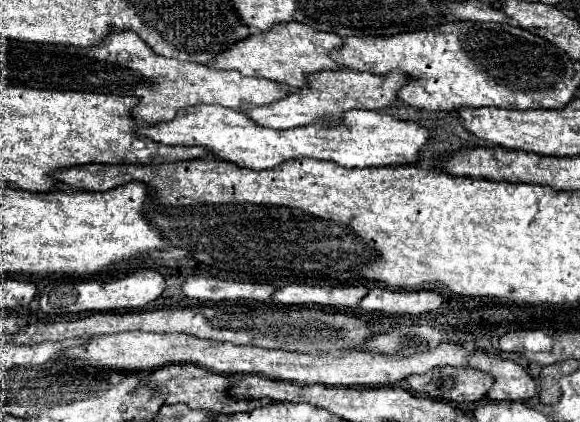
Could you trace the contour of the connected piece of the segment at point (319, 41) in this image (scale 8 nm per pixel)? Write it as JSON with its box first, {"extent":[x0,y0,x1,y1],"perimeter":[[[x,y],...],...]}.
{"extent":[214,22,344,88],"perimeter":[[[300,22],[278,24],[270,32],[260,32],[250,36],[244,42],[238,42],[226,54],[220,54],[214,68],[220,70],[238,70],[244,76],[260,76],[268,80],[282,82],[290,88],[302,88],[308,84],[308,76],[324,72],[324,70],[340,70],[342,66],[332,58],[336,50],[340,50],[344,40],[338,34],[328,34],[314,30],[312,26],[304,26]]]}

